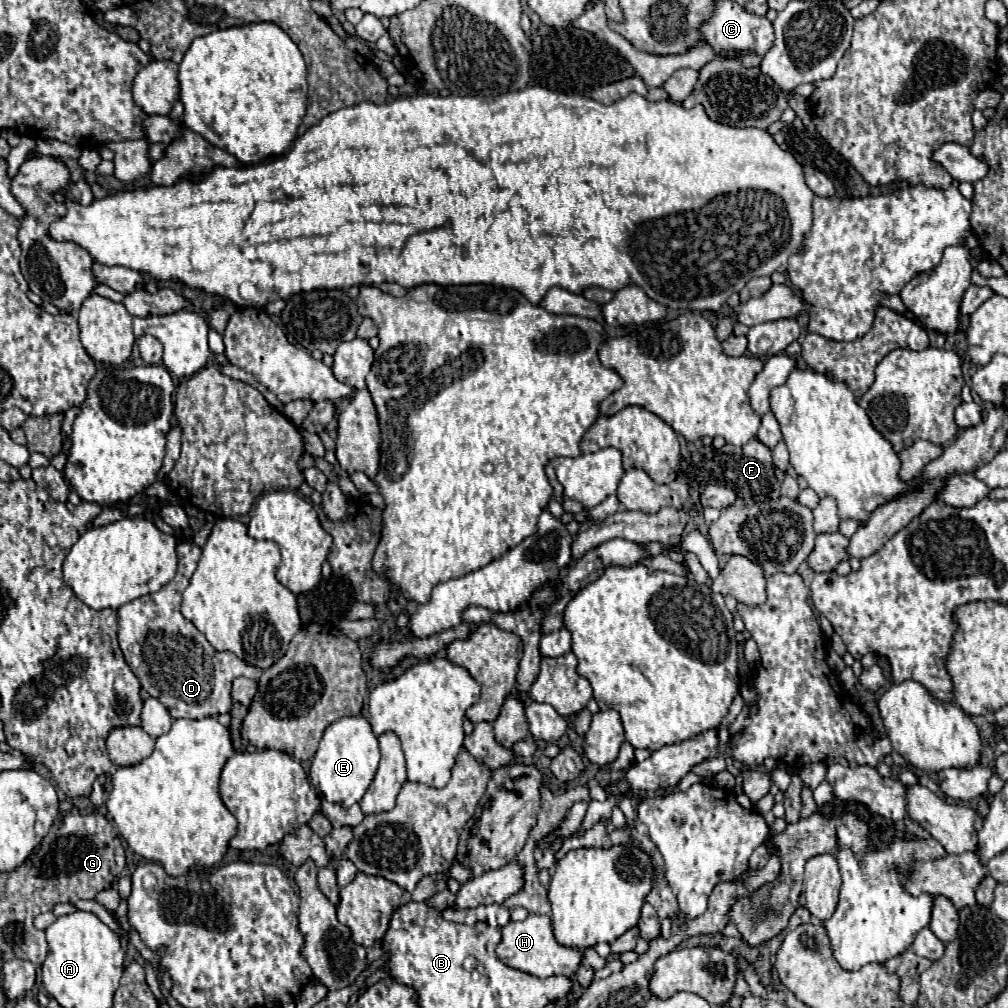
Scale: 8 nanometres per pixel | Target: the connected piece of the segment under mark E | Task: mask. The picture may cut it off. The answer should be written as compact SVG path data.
M364 716L340 718L326 728L320 740L320 746L310 766L310 780L328 802L348 808L360 802L362 796L366 794L378 770L378 762L380 762L378 738L374 736L370 722Z

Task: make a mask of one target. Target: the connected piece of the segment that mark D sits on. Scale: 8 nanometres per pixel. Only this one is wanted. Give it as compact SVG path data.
M180 540L176 544L178 570L172 582L152 596L142 596L140 600L132 600L118 608L118 642L128 666L140 680L142 690L160 700L176 720L200 720L228 712L232 706L232 680L238 676L258 678L262 674L260 668L252 668L242 660L236 660L232 652L216 652L204 634L200 634L196 626L182 616L182 592L198 566L200 552L200 546L192 540Z

